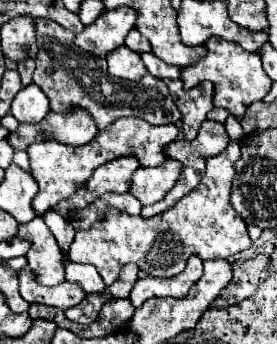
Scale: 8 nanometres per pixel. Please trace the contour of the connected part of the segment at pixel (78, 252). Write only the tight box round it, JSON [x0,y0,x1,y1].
[69,141,251,287]

